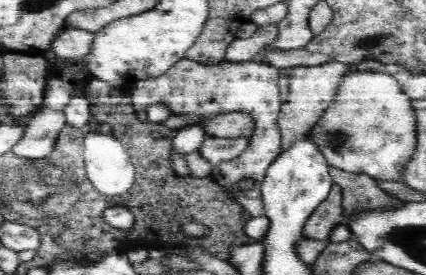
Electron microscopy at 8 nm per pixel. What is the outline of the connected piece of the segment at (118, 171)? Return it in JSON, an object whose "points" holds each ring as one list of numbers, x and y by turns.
{"points":[[92,128,83,138,83,159,88,182,102,195,117,197,127,193,133,187,136,171,125,151,125,146,118,139,110,135,101,135]]}

